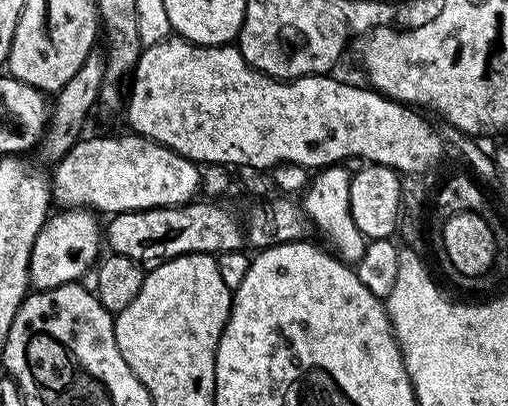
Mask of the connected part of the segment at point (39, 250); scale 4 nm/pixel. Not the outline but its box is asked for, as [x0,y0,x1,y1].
[29,209,101,291]

